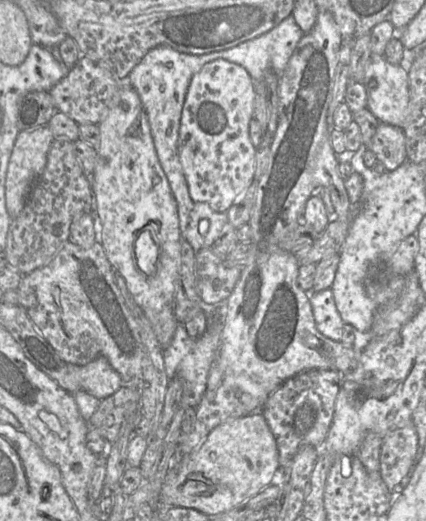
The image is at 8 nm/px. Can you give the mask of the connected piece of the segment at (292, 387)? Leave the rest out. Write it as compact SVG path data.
M307 370L284 381L269 395L261 412L275 437L279 451L277 478L282 470L290 467L293 457L301 447L323 447L333 422L340 378L341 374L334 370Z

